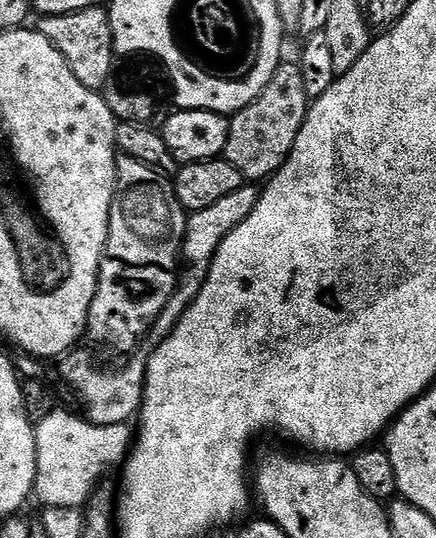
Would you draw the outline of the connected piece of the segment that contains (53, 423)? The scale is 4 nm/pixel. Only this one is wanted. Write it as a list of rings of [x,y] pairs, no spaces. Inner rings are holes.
[[[58,406],[49,417],[37,421],[35,430],[36,476],[33,491],[37,501],[40,500],[45,507],[81,509],[95,492],[102,474],[110,466],[119,465],[129,455],[134,442],[134,430],[129,423],[97,426],[62,406]]]

